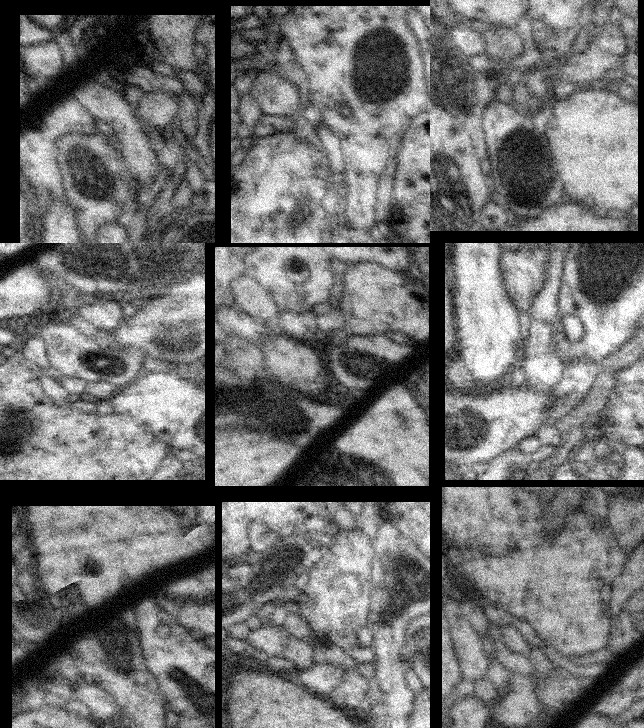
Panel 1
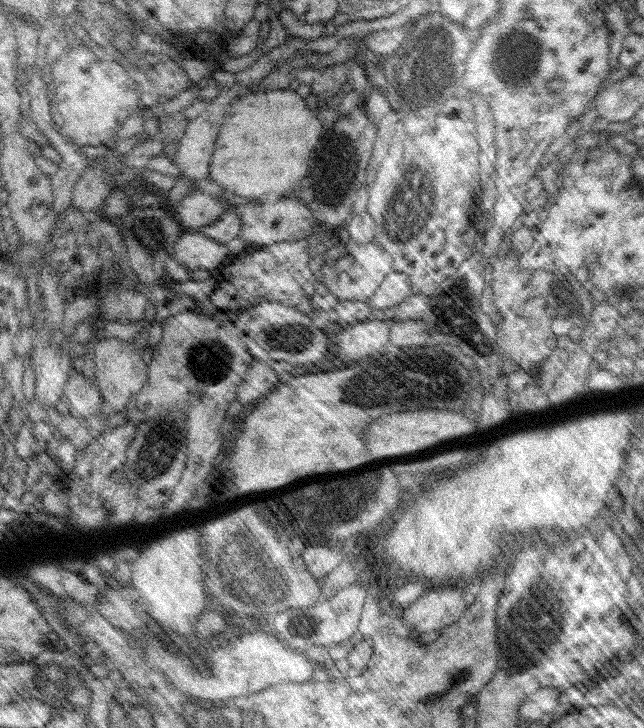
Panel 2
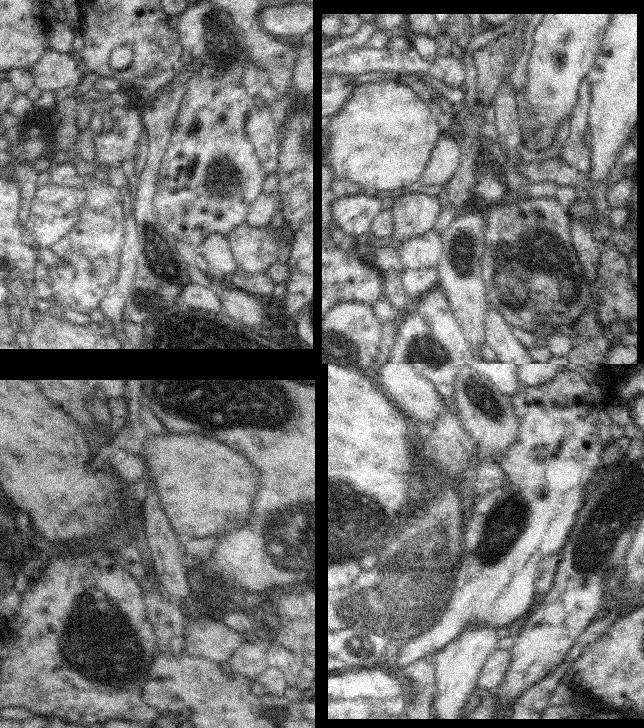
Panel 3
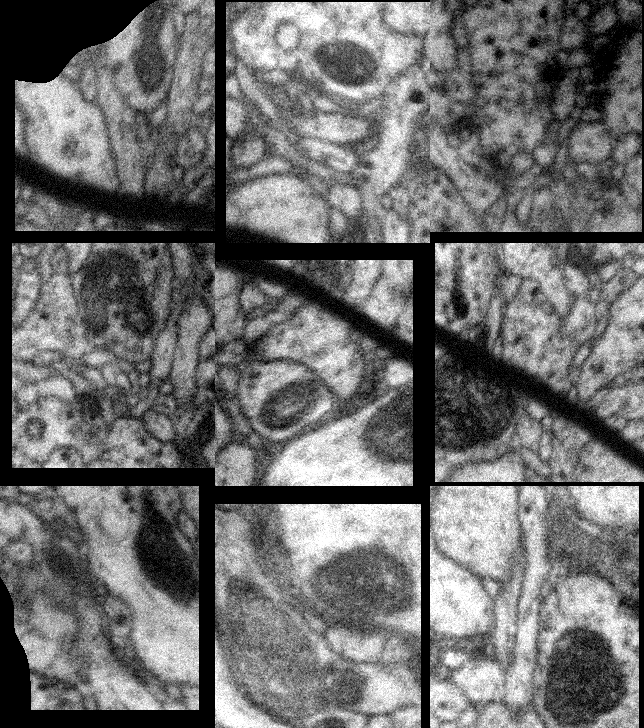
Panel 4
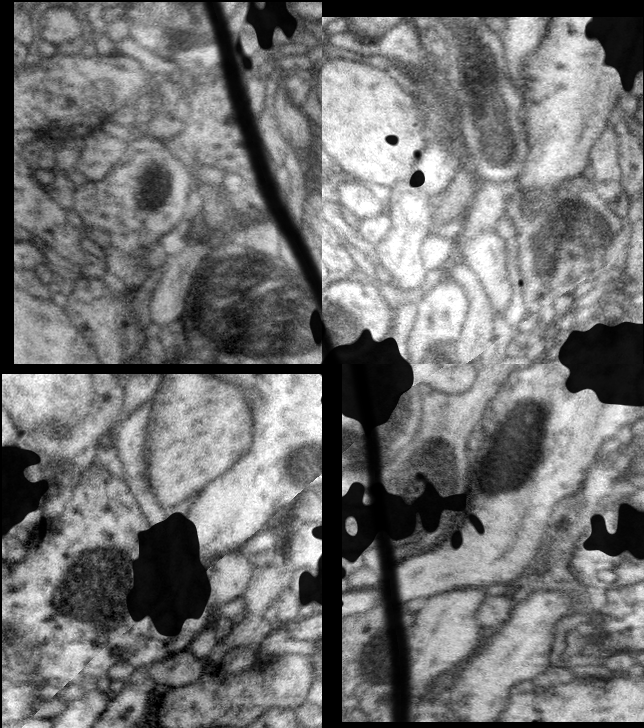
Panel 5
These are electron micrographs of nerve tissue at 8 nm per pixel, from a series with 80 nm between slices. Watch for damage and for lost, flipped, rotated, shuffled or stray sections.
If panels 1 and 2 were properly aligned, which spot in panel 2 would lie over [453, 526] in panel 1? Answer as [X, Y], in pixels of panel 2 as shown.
[216, 28]

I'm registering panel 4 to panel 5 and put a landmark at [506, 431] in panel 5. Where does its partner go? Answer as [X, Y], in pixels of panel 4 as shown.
[162, 518]

